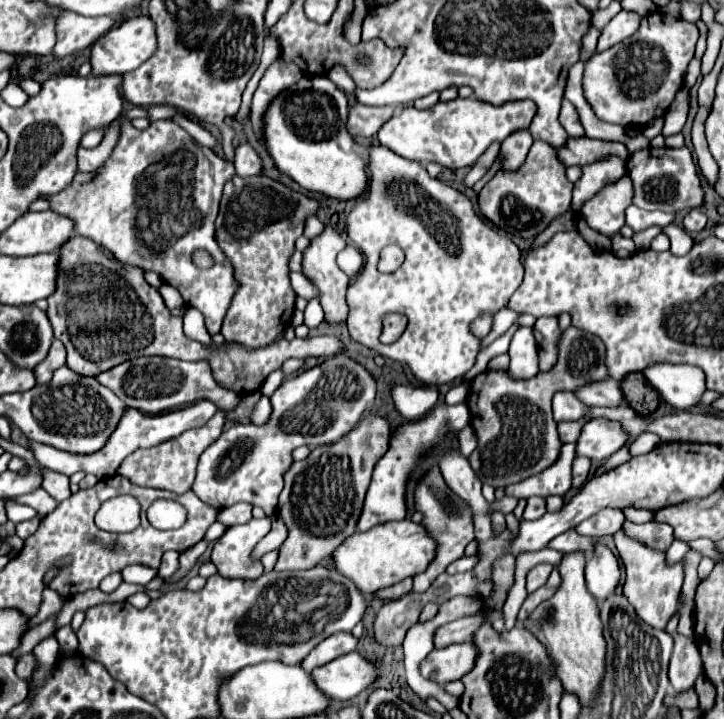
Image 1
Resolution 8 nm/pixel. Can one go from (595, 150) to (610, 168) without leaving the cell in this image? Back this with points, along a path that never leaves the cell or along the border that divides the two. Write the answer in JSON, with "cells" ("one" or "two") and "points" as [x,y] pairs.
{"cells":"two","points":[[582,168],[584,166],[589,166],[593,163],[601,162],[602,160],[614,157],[621,158],[622,162],[626,162]]}

